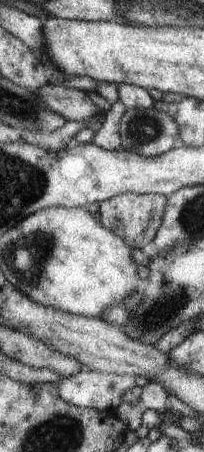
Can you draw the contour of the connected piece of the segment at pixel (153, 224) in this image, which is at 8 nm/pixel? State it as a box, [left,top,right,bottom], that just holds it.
[99,193,168,251]

